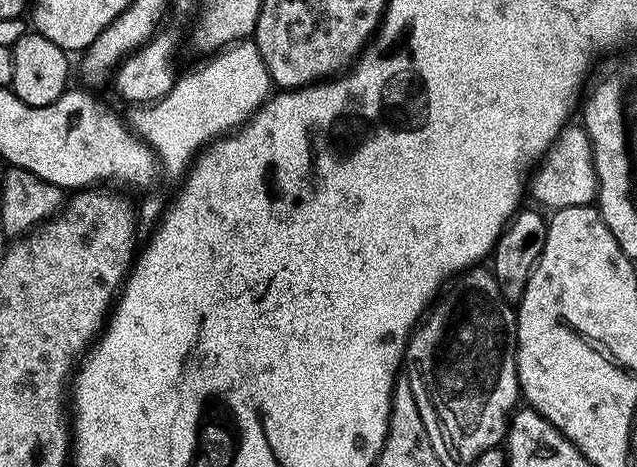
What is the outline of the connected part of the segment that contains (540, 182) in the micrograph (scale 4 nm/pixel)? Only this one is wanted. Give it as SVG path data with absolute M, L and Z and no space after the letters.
M569 125L565 127L559 137L552 142L548 154L531 172L530 195L533 195L538 202L545 203L552 211L561 211L571 207L587 207L597 202L598 188L592 142L583 126Z

